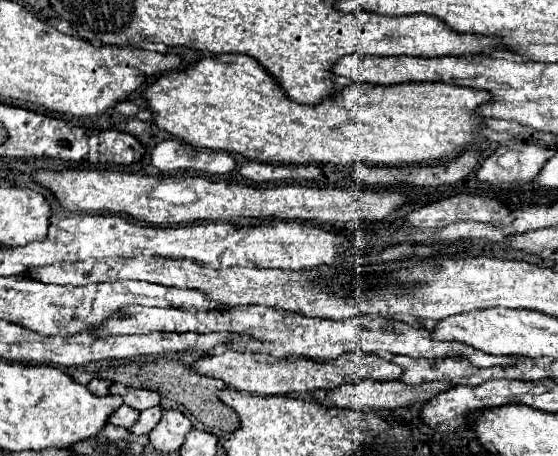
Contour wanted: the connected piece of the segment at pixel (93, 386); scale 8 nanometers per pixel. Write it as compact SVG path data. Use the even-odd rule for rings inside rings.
M93 378L93 380L87 384L87 388L89 388L89 392L93 392L93 394L97 394L97 396L107 396L107 394L109 394L109 386L111 386L111 384L113 384L111 380Z

